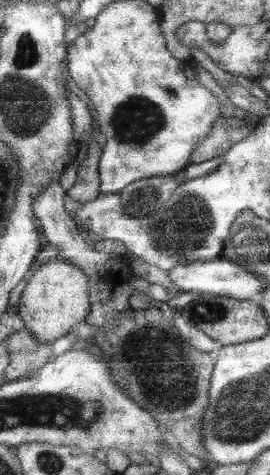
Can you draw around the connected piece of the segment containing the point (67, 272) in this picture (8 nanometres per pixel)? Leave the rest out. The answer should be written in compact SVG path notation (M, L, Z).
M52 258L29 274L16 313L35 341L51 344L71 327L84 322L89 308L88 292L87 276L79 268Z

